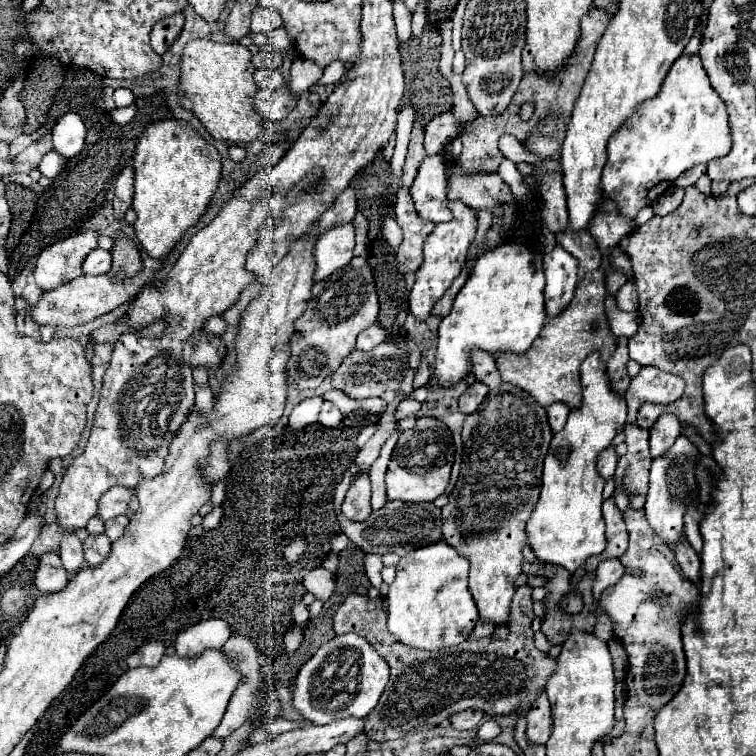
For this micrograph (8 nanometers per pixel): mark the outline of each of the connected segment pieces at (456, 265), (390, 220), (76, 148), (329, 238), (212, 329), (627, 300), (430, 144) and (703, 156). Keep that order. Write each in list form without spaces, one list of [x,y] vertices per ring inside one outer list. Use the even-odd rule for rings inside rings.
[[[449,200],[449,210],[453,212],[453,220],[447,224],[435,224],[435,230],[423,242],[423,264],[415,274],[415,286],[409,294],[409,310],[419,320],[425,320],[431,314],[433,304],[459,276],[467,260],[467,250],[477,234],[477,210],[465,206],[461,200]]]
[[[383,212],[383,214],[381,214],[381,230],[383,230],[385,240],[387,240],[391,246],[397,246],[397,244],[401,242],[401,228],[399,228],[399,224],[395,222],[393,214],[389,214],[389,212]]]
[[[69,112],[61,116],[53,126],[53,150],[57,150],[63,158],[77,156],[85,144],[85,122],[79,114]]]
[[[353,222],[329,228],[315,244],[315,274],[313,280],[321,282],[335,270],[347,266],[353,258],[355,228]]]
[[[211,316],[211,318],[205,322],[205,330],[207,330],[207,334],[211,334],[211,336],[221,336],[223,330],[225,330],[223,318],[221,318],[221,316]]]
[[[627,282],[619,292],[617,292],[617,306],[625,312],[635,312],[639,302],[637,302],[637,292],[633,282]]]
[[[451,112],[437,114],[425,126],[425,150],[429,156],[439,154],[447,142],[451,142],[461,132],[457,120]]]
[[[683,54],[671,66],[657,98],[645,104],[641,114],[635,114],[613,135],[607,146],[607,164],[603,168],[603,194],[619,204],[621,214],[633,218],[643,206],[665,192],[673,180],[695,164],[707,164],[713,158],[725,156],[731,146],[725,104],[713,90],[705,74],[699,54]]]

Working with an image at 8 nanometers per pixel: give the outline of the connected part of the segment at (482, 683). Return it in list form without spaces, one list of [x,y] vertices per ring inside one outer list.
[[[529,584],[515,590],[509,638],[481,638],[439,652],[423,652],[397,642],[387,630],[387,602],[383,596],[369,598],[349,594],[333,616],[335,634],[361,634],[391,668],[381,702],[377,704],[377,710],[367,716],[369,726],[365,726],[365,734],[371,740],[383,742],[403,738],[409,732],[431,730],[451,714],[467,708],[481,710],[489,716],[513,716],[531,708],[545,692],[545,684],[557,668],[557,658],[539,652],[533,644],[531,622],[535,614],[531,592],[533,588]]]

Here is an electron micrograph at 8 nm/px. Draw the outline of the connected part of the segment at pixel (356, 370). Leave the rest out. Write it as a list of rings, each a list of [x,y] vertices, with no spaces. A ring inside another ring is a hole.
[[[381,342],[377,348],[369,350],[369,352],[361,352],[361,350],[353,350],[343,362],[341,366],[333,372],[333,388],[343,390],[347,396],[351,398],[383,398],[385,402],[393,402],[397,396],[403,398],[411,398],[413,396],[413,378],[415,372],[409,366],[409,354],[405,350],[403,344],[399,342]]]

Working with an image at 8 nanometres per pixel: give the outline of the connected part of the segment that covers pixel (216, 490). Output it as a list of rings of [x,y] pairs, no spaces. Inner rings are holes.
[[[219,482],[219,484],[215,484],[215,486],[213,486],[209,502],[213,504],[213,508],[217,508],[217,506],[221,506],[221,504],[223,504],[223,500],[225,500],[225,482]]]

